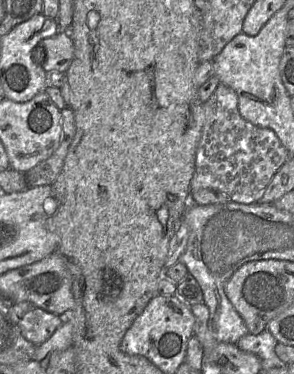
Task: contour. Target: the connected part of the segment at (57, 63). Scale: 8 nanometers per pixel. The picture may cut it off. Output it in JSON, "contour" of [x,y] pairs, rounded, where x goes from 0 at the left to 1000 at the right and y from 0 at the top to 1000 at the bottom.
{"contour":[[[204,80],[177,99],[136,110],[126,150],[156,193],[224,195],[255,150],[252,112],[228,83]]]}

